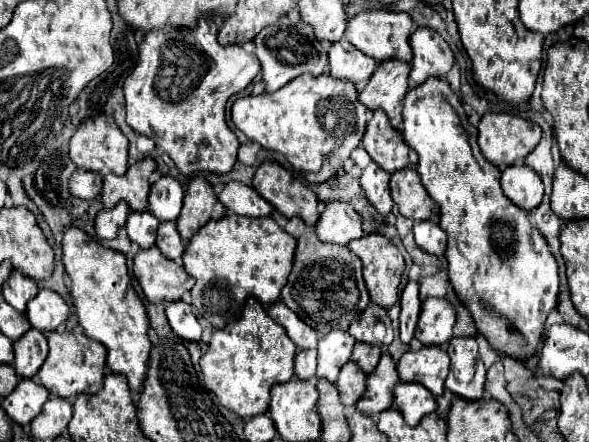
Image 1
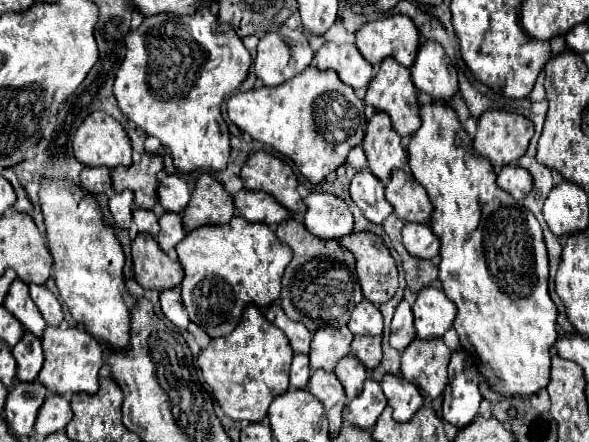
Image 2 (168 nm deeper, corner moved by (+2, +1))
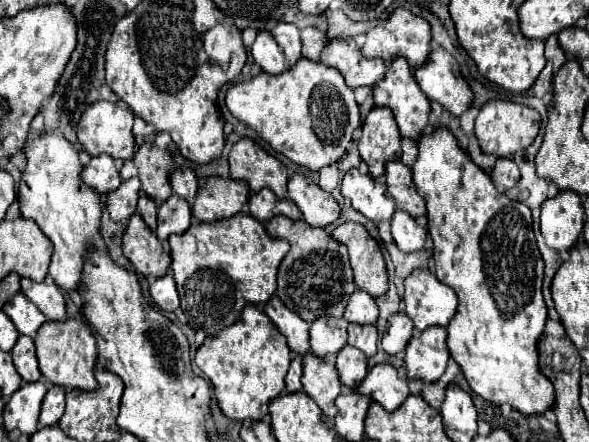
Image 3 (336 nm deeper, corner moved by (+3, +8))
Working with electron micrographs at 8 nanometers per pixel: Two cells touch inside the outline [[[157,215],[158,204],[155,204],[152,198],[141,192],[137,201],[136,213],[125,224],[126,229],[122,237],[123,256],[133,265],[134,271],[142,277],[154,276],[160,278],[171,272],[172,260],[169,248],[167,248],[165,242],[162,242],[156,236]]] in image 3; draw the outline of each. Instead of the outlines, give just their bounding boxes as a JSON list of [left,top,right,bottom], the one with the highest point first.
[[136,193,158,233],[123,214,171,278]]

